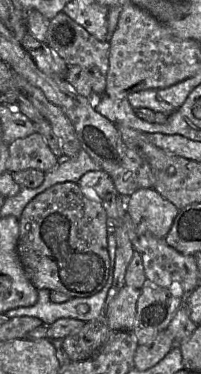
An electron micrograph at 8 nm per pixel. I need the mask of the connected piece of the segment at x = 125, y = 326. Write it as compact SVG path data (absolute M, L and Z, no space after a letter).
M125 285L106 306L104 320L112 331L132 332L140 290Z

